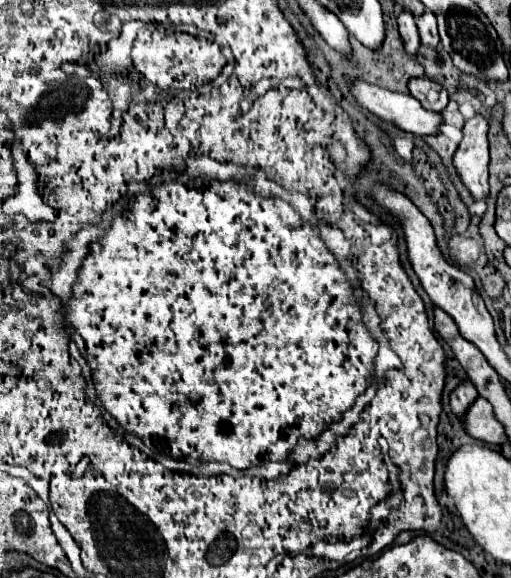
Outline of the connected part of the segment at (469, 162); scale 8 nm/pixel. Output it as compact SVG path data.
M476 115L464 125L464 139L454 153L454 169L474 201L488 199L488 123Z

